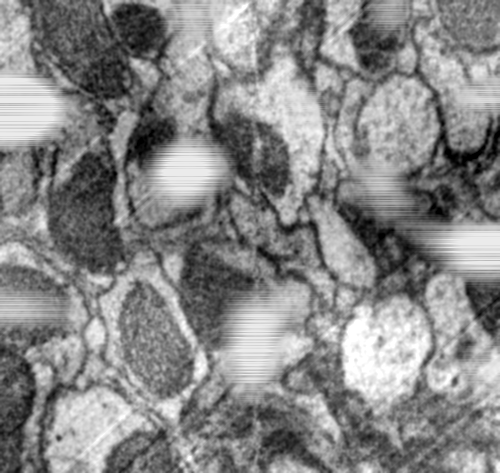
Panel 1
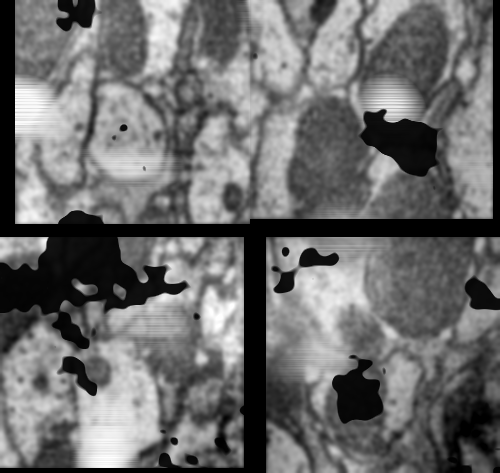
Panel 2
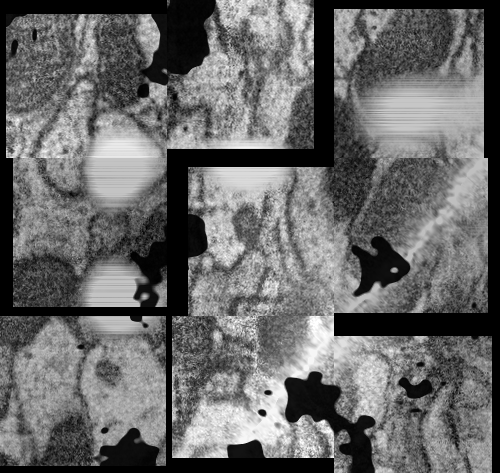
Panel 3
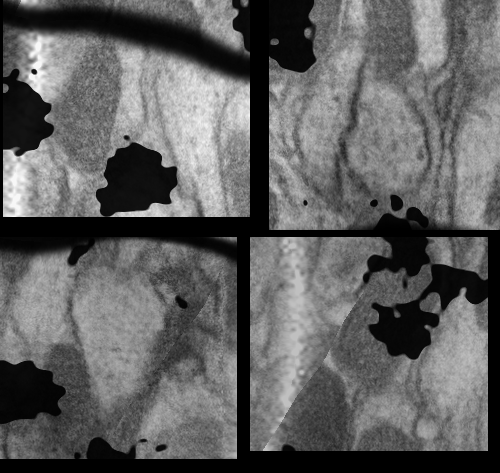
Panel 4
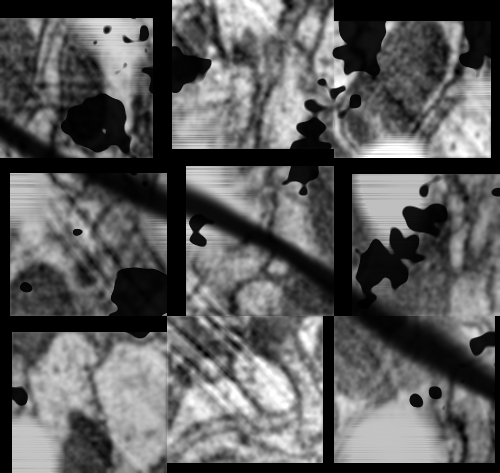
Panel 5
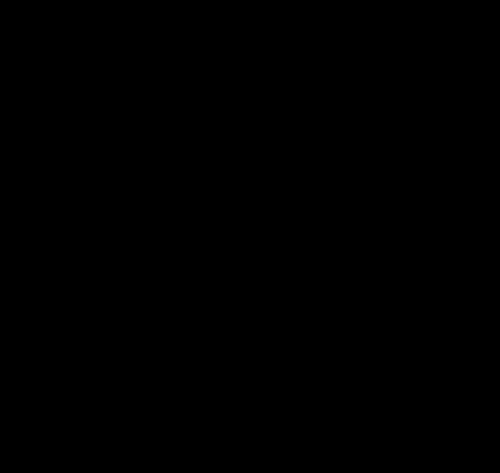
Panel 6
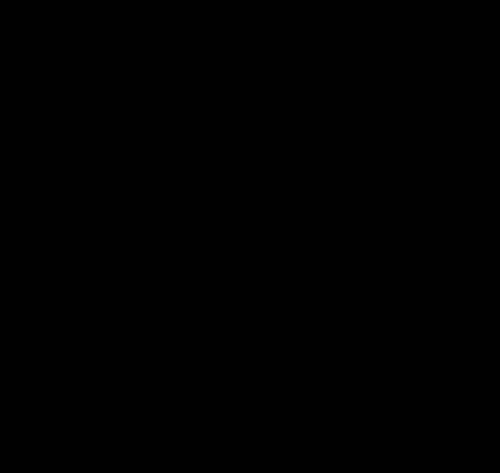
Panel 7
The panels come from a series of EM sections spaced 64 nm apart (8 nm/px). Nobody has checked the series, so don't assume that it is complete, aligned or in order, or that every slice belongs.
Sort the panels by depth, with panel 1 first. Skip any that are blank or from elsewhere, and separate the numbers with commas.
1, 4, 5, 3, 2

